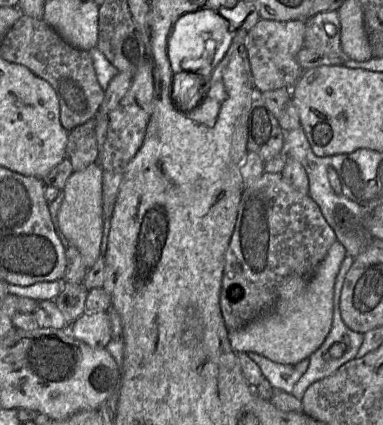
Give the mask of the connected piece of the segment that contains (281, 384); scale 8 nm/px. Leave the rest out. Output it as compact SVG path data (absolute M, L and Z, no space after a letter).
M248 352L248 356L260 367L264 377L274 389L291 393L297 381L306 372L309 358L297 364L280 364L255 352Z

